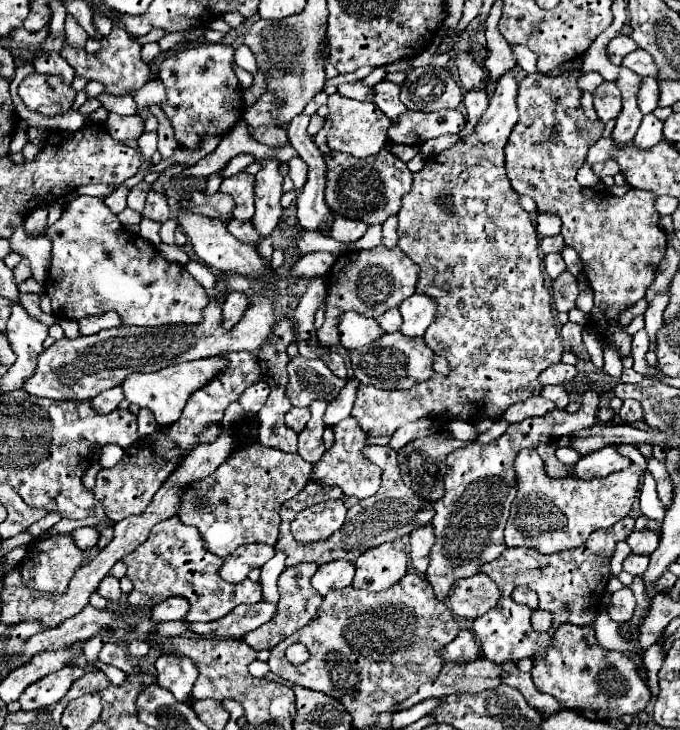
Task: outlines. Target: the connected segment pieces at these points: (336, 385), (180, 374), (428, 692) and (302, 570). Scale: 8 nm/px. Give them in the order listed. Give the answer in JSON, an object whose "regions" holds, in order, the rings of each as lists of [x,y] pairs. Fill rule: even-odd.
{"regions":[[[[295,355],[289,365],[289,383],[285,389],[291,405],[307,407],[313,399],[335,399],[339,389],[347,383],[347,379],[335,377],[329,367],[319,359],[305,359]]],[[[215,355],[215,357],[191,361],[191,363],[171,365],[171,367],[165,367],[161,371],[155,371],[155,373],[131,373],[121,383],[121,387],[123,387],[125,399],[129,403],[135,403],[139,407],[149,409],[155,415],[155,421],[161,427],[165,427],[165,425],[171,425],[173,421],[177,421],[181,417],[181,411],[183,411],[189,395],[193,391],[197,391],[197,387],[203,387],[209,379],[213,379],[213,375],[221,373],[225,367],[227,367],[227,361],[219,355]]],[[[477,657],[465,663],[445,663],[439,677],[433,683],[421,685],[421,691],[409,697],[405,703],[399,703],[395,711],[409,709],[415,703],[429,699],[429,697],[445,697],[445,695],[459,695],[459,693],[479,693],[501,683],[499,667],[489,663],[485,657]]],[[[299,563],[299,565],[289,567],[281,573],[281,577],[279,577],[279,595],[281,595],[281,599],[277,603],[277,613],[271,621],[267,621],[265,625],[257,627],[255,631],[251,631],[243,637],[249,647],[253,647],[255,651],[273,649],[279,641],[293,635],[297,629],[305,627],[309,621],[313,621],[317,617],[317,611],[321,607],[323,597],[311,585],[311,577],[315,575],[315,571],[317,571],[317,563]]]]}

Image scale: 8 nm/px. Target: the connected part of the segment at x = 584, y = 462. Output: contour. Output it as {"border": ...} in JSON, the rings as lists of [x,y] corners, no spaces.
{"border":[[[607,445],[603,449],[597,449],[593,453],[581,455],[579,461],[573,465],[571,475],[579,479],[593,479],[593,477],[605,477],[613,471],[627,469],[631,465],[629,457],[623,457],[619,453],[617,445]]]}

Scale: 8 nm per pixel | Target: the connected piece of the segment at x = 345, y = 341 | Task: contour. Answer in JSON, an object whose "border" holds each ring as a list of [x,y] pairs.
{"border":[[[347,311],[341,317],[339,333],[341,333],[341,345],[347,351],[357,351],[365,345],[375,343],[385,331],[379,327],[379,323],[375,319],[357,315],[355,311]]]}

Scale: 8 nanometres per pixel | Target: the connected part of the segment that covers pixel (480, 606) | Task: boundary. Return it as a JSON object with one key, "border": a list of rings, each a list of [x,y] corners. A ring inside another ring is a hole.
{"border":[[[479,573],[469,579],[459,579],[453,585],[447,605],[455,615],[477,619],[479,615],[491,611],[499,603],[499,597],[501,591],[497,589],[495,581],[489,579],[489,575]]]}

